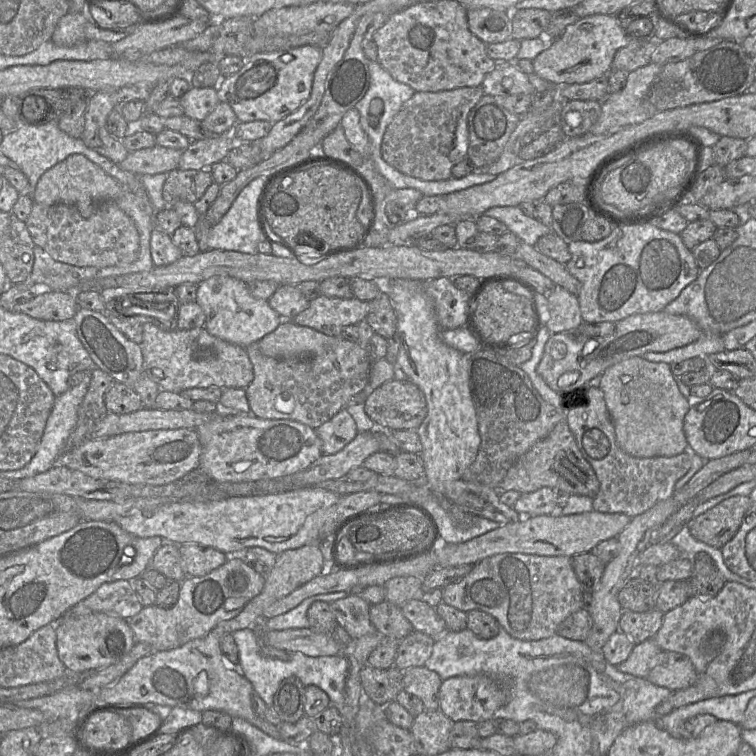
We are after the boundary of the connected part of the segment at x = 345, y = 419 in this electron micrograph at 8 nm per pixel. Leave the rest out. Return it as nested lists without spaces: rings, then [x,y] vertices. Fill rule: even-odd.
[[[346,407],[315,430],[321,439],[323,454],[342,450],[358,434],[356,423]]]

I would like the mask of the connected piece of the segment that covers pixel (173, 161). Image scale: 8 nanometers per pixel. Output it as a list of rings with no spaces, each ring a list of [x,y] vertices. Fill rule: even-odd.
[[[155,145],[152,148],[129,153],[119,166],[139,177],[169,173],[179,167],[182,154],[181,150]]]

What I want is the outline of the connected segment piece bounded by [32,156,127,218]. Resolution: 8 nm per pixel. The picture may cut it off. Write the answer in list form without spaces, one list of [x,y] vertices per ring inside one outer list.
[[[70,156],[41,176],[32,199],[33,203],[48,206],[58,203],[75,205],[83,217],[89,218],[96,212],[96,205],[115,201],[125,190],[127,189],[101,167],[82,156]]]

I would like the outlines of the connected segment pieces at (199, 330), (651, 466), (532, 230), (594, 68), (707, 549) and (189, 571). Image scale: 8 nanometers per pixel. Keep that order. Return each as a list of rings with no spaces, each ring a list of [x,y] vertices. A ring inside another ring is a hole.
[[[152,322],[142,325],[143,340],[140,344],[143,356],[144,373],[154,381],[161,390],[181,393],[190,388],[207,388],[217,386],[220,388],[246,389],[254,378],[251,360],[244,347],[227,342],[211,335],[205,327],[196,327],[188,330],[175,329],[161,330]]]
[[[599,387],[584,388],[580,396],[571,398],[572,402],[565,406],[565,421],[600,484],[599,491],[593,498],[593,511],[622,513],[634,518],[674,494],[676,482],[691,467],[692,453],[689,450],[672,457],[630,456],[617,444],[615,428],[605,403],[604,393]]]
[[[518,206],[493,207],[484,215],[493,217],[504,223],[508,231],[515,234],[520,242],[535,246],[538,239],[551,232],[547,227],[535,218],[526,216]]]
[[[594,14],[582,17],[573,24],[568,25],[558,37],[547,42],[547,48],[532,60],[533,73],[536,73],[551,85],[557,85],[558,87],[567,84],[590,82],[603,74],[609,73],[612,69],[612,62],[616,52],[625,47],[628,42],[629,40],[625,36],[616,16]]]
[[[688,526],[678,532],[672,543],[679,549],[683,557],[691,557],[700,552],[708,554],[726,581],[740,583],[739,575],[731,572],[725,565],[721,550],[696,540],[689,532]]]
[[[198,544],[179,545],[179,552],[186,576],[204,576],[223,565],[227,555],[223,552]]]

